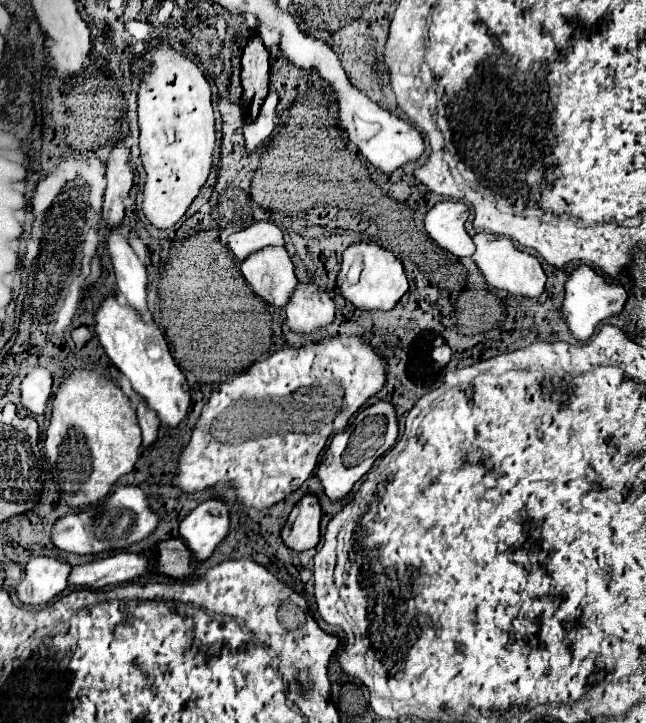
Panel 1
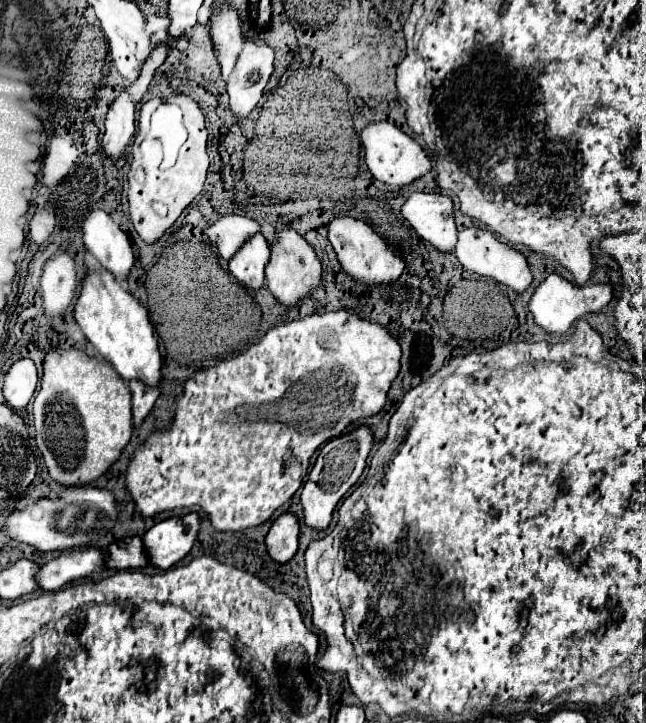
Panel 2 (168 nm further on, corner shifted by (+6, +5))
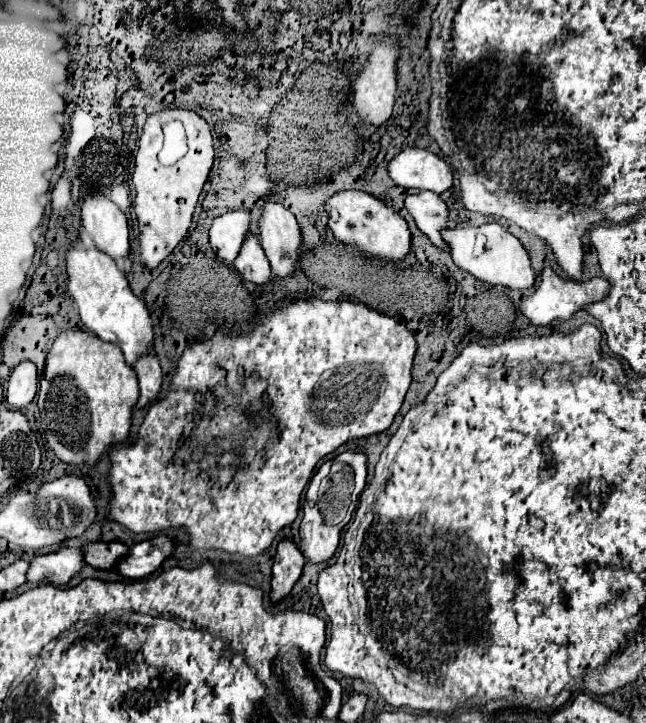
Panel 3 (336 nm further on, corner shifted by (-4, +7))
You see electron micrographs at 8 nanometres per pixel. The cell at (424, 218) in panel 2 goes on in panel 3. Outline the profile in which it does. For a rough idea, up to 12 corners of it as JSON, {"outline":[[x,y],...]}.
{"outline":[[433,191],[405,199],[417,227],[439,249],[449,209]]}

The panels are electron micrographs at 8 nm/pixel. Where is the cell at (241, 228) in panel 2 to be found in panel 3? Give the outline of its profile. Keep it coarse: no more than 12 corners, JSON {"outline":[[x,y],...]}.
{"outline":[[249,213],[213,219],[211,249],[233,263],[247,233]]}

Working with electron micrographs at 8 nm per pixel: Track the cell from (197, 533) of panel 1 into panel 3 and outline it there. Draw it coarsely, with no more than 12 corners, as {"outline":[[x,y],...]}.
{"outline":[[157,541],[131,547],[117,565],[127,579],[153,575],[165,555]]}

